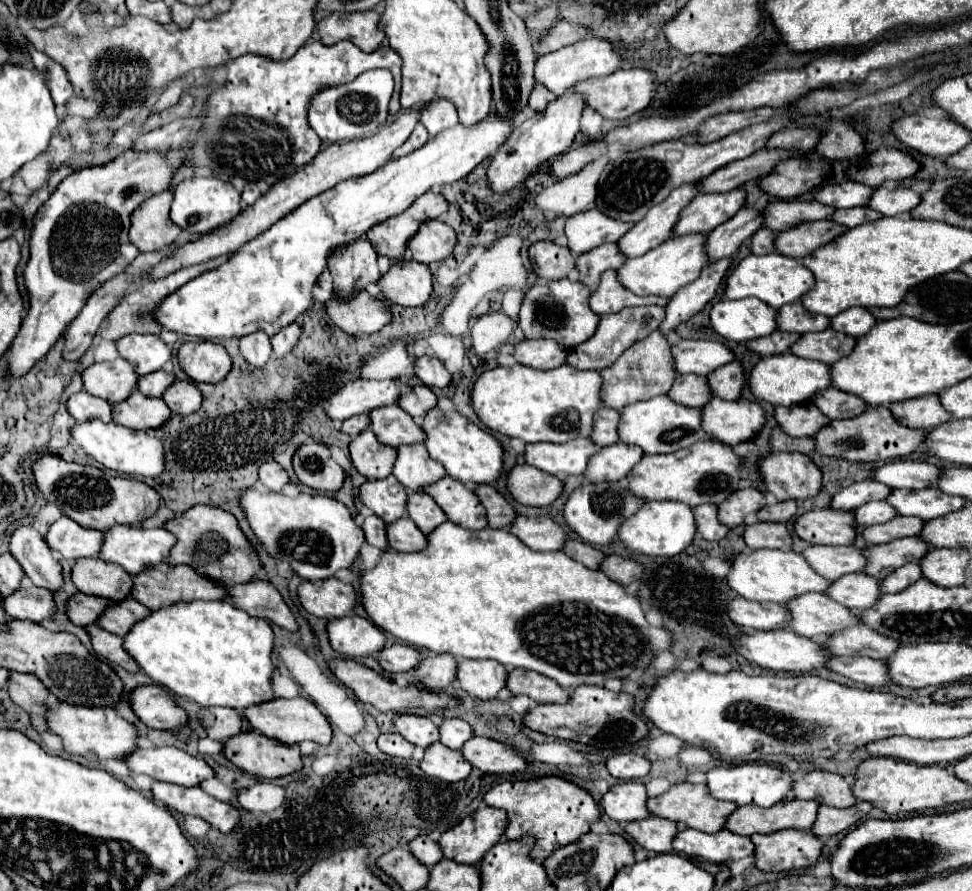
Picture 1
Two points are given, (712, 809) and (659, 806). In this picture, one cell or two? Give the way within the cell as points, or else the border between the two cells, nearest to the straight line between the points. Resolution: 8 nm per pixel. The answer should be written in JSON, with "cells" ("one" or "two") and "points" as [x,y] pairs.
{"cells":"one","points":[[685,805]]}

